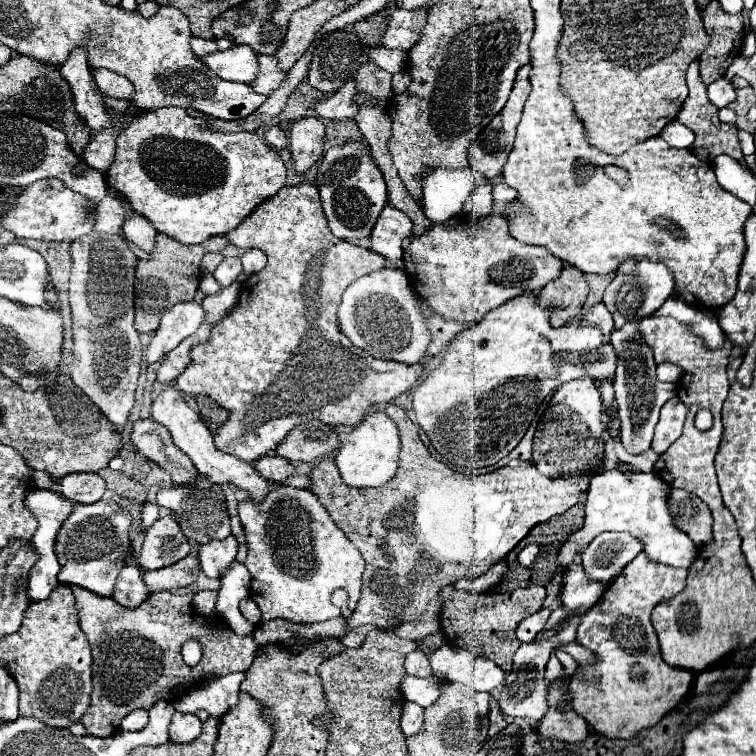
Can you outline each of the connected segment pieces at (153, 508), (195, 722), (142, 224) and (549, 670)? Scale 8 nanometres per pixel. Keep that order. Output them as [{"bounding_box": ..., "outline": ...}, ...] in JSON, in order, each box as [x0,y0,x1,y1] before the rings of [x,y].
[{"bounding_box":[142,502,158,528],"outline":[[[146,502],[146,504],[144,504],[144,510],[142,510],[142,526],[148,528],[148,526],[152,526],[156,520],[158,520],[158,506]]]},{"bounding_box":[170,713,202,744],"outline":[[[174,713],[172,716],[172,726],[170,726],[170,740],[184,744],[192,742],[200,736],[202,732],[202,722],[196,714]]]},{"bounding_box":[122,214,158,252],"outline":[[[138,214],[138,216],[132,216],[130,220],[126,220],[124,226],[122,226],[122,230],[124,230],[124,236],[126,236],[132,244],[136,244],[138,248],[142,248],[144,252],[154,252],[158,230],[152,226],[152,222],[144,220],[144,218]]]},{"bounding_box":[546,654,566,684],"outline":[[[552,654],[552,658],[548,660],[546,666],[546,682],[548,682],[548,684],[556,682],[558,678],[562,678],[562,676],[564,676],[564,670],[566,670],[566,668],[560,664],[560,660]]]}]

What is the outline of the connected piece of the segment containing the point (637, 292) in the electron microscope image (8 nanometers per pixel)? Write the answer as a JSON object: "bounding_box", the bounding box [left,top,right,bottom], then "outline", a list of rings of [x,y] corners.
{"bounding_box":[604,262,674,328],"outline":[[[624,262],[620,270],[616,270],[616,278],[604,292],[604,304],[614,316],[614,328],[622,328],[624,324],[636,324],[642,318],[652,316],[666,300],[672,296],[674,278],[660,262]]]}

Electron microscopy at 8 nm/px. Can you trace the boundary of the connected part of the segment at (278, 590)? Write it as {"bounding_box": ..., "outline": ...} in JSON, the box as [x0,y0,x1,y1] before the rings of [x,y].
{"bounding_box":[238,482,364,624],"outline":[[[270,482],[264,502],[246,498],[238,504],[238,518],[248,540],[248,558],[244,564],[252,576],[252,600],[258,604],[262,620],[284,618],[290,622],[312,624],[342,616],[342,608],[356,608],[362,590],[364,558],[360,556],[360,550],[346,538],[346,534],[334,524],[316,494],[306,488]]]}

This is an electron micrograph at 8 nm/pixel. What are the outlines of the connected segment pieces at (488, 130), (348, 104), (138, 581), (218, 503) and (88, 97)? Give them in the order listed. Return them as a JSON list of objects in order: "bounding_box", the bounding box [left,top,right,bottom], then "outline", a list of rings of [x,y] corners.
[{"bounding_box":[468,66,532,180],"outline":[[[522,66],[516,74],[516,80],[514,80],[514,88],[510,92],[510,98],[506,102],[506,106],[502,108],[500,114],[494,116],[494,120],[484,128],[484,132],[468,146],[468,158],[470,158],[470,166],[478,172],[482,172],[484,176],[488,176],[490,180],[498,180],[502,178],[502,170],[504,170],[504,164],[508,162],[508,154],[512,150],[512,142],[514,142],[514,134],[516,134],[516,126],[520,122],[520,116],[522,116],[522,108],[524,108],[524,102],[526,98],[530,96],[530,90],[532,90],[532,84],[530,84],[530,68],[532,66]]]},{"bounding_box":[314,80,356,120],"outline":[[[348,80],[338,92],[330,94],[328,98],[316,102],[314,110],[320,118],[332,118],[332,120],[346,120],[356,118],[356,104],[352,102],[354,96],[354,80]]]},{"bounding_box":[112,564,148,606],"outline":[[[138,564],[124,566],[118,582],[116,582],[116,594],[112,598],[126,606],[138,606],[148,598],[148,586],[142,578],[142,568]]]},{"bounding_box":[156,474,232,544],"outline":[[[198,474],[196,482],[170,486],[170,488],[160,488],[158,494],[156,494],[156,504],[172,510],[172,514],[174,514],[176,522],[180,524],[184,536],[192,544],[210,544],[214,540],[228,538],[232,534],[230,516],[228,516],[226,504],[224,504],[224,490],[222,490],[220,484],[210,482],[202,474]]]},{"bounding_box":[60,50,144,174],"outline":[[[76,50],[76,52],[70,54],[68,62],[64,62],[64,66],[60,66],[60,76],[70,84],[70,90],[72,90],[72,96],[74,96],[74,106],[76,106],[78,116],[80,116],[80,118],[86,122],[86,126],[92,130],[90,142],[88,142],[88,146],[86,146],[82,158],[84,158],[84,162],[86,162],[90,168],[94,168],[94,170],[106,174],[108,168],[110,168],[112,162],[114,162],[116,138],[118,138],[120,130],[122,130],[124,126],[128,126],[128,122],[132,122],[134,118],[140,118],[140,114],[144,114],[144,110],[140,110],[140,108],[136,108],[136,106],[130,106],[130,108],[124,110],[124,114],[120,114],[120,116],[114,120],[114,118],[112,118],[112,110],[104,104],[104,98],[102,98],[102,94],[100,94],[100,90],[98,90],[98,86],[96,86],[96,82],[94,82],[94,74],[92,74],[90,68],[88,68],[84,50]]]}]

